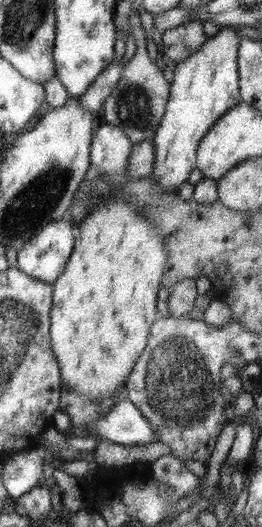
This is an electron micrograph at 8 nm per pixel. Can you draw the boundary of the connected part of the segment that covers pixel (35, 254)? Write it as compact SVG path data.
M70 215L43 225L17 251L17 268L44 283L54 283L63 274L74 251L75 228Z

